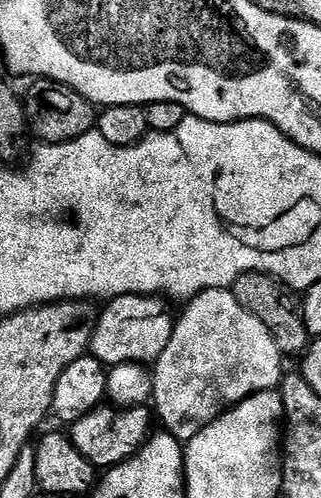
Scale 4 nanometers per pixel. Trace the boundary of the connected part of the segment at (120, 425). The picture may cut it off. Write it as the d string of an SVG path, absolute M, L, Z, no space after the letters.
M101 404L86 412L86 416L71 423L70 437L74 448L78 448L78 452L82 452L86 460L90 460L90 464L107 472L113 466L130 460L143 448L153 433L152 422L154 426L154 414L148 406L123 407Z

